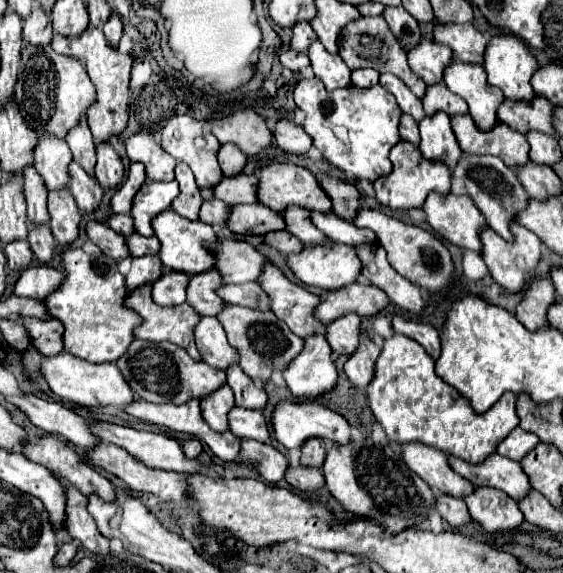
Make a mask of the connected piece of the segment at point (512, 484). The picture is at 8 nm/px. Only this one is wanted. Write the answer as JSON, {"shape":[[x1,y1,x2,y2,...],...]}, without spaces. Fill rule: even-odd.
{"shape":[[498,453,490,455,490,459,486,459,486,463,480,463,478,467,474,467,472,463,462,463,462,459,450,459,450,455,448,455,448,463,456,473,460,473,472,485,500,489,516,501,520,501,530,491,530,483,520,463,510,461]]}

